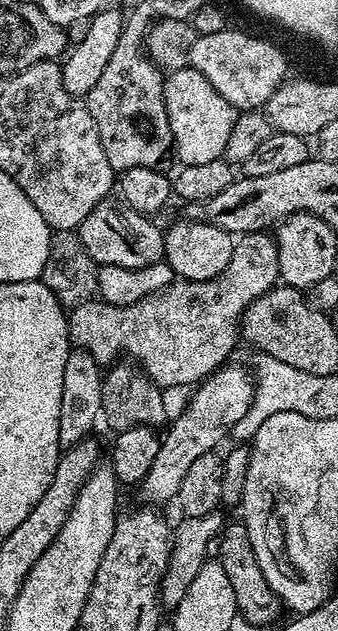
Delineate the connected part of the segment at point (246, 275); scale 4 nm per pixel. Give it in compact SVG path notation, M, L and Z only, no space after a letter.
M267 232L249 234L238 239L229 264L220 274L209 280L190 283L191 294L174 294L174 289L168 288L128 306L111 306L102 300L84 301L70 307L67 332L71 335L72 343L98 362L100 367L110 367L122 359L119 358L122 354L128 354L132 358L130 361L156 386L194 387L210 378L228 361L226 358L235 350L235 341L240 341L239 325L249 304L253 304L253 300L257 300L262 294L275 289L279 281L279 261L274 237Z

